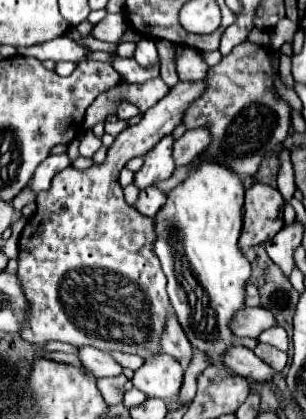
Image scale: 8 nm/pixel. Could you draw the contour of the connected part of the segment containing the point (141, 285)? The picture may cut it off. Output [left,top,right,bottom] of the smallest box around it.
[19,79,205,359]

